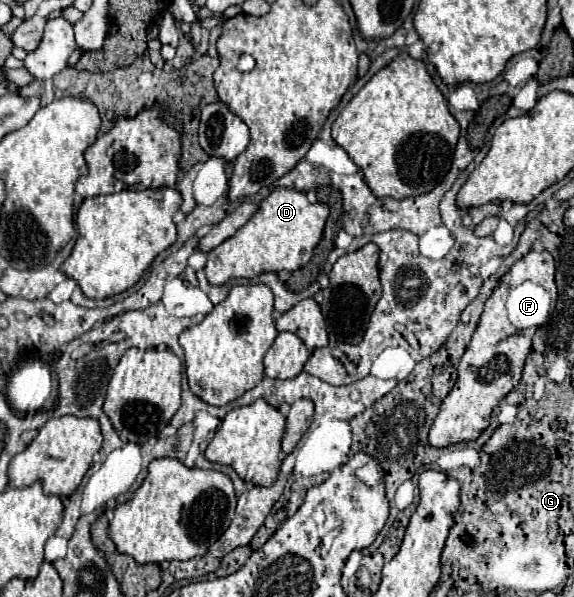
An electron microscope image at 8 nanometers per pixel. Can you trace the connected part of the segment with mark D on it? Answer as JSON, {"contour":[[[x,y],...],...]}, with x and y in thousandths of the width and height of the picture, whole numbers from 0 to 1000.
{"contour":[[[481,313],[456,340],[449,357],[415,384],[415,390],[394,400],[387,410],[362,424],[362,441],[355,447],[366,477],[390,477],[404,467],[443,467],[456,457],[488,457],[488,454],[519,454],[554,410],[564,374],[571,363],[571,347],[561,340],[540,340],[530,323],[512,317]]]}

